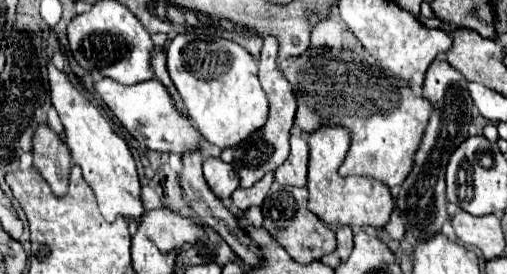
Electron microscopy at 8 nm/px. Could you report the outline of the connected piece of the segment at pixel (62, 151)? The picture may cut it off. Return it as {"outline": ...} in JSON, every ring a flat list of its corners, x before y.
{"outline":[[39,124,35,130,33,164,55,194,67,192,67,176,71,168,69,148,49,124]]}

